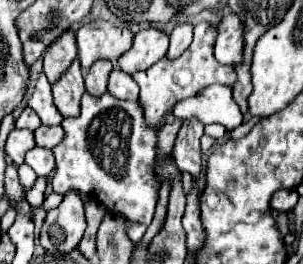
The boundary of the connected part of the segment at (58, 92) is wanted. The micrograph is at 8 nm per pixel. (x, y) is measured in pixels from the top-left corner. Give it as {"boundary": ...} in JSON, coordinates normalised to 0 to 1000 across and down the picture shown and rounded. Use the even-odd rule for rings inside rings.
{"boundary":[[[248,223],[234,254],[175,314],[182,405],[201,420],[208,443],[254,443],[261,383],[274,352],[281,352],[281,322],[274,322],[267,239],[261,223]]]}

